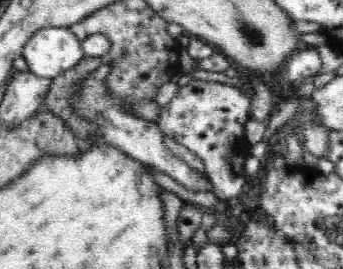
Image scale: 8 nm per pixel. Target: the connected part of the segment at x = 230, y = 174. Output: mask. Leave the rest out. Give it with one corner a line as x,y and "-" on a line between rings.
193,79
179,88
166,108
160,109
156,123
159,129
203,160
203,173
207,175
220,201
237,197
247,179
243,165
251,155
251,145
245,135
246,123
252,117
249,112
251,100
241,89
231,84

